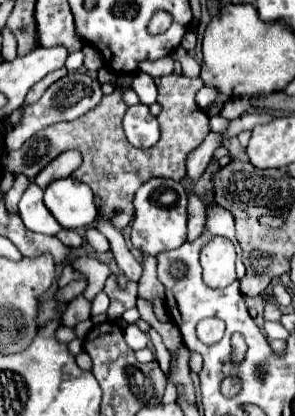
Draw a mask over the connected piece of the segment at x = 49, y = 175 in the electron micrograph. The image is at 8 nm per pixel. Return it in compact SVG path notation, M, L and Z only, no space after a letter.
M64 151L62 155L58 155L50 165L46 165L34 179L34 183L38 187L46 187L50 181L56 181L56 179L64 179L68 177L74 169L78 169L82 163L82 155L78 151Z

